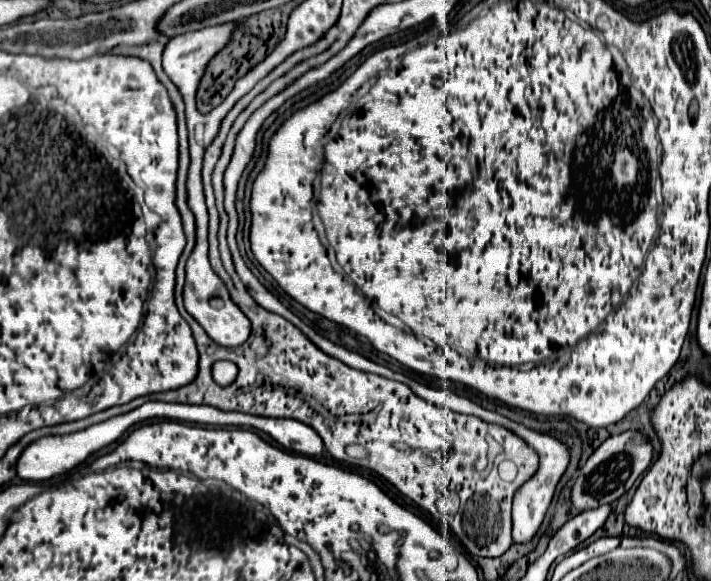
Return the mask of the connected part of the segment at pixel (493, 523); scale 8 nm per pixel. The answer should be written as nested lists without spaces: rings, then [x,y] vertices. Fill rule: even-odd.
[[[239,294],[239,296],[243,300],[241,308],[245,308],[245,314],[251,318],[251,324],[253,324],[253,332],[251,332],[249,340],[241,346],[243,356],[237,356],[233,348],[227,350],[223,346],[217,346],[213,340],[209,340],[209,336],[205,336],[205,330],[201,326],[191,328],[193,336],[197,340],[197,348],[199,348],[199,374],[197,374],[197,378],[179,390],[169,390],[169,392],[161,392],[161,394],[135,398],[133,402],[129,402],[125,406],[113,406],[115,416],[125,414],[133,408],[139,408],[147,400],[161,400],[161,402],[183,402],[183,404],[207,404],[207,406],[213,406],[219,410],[245,412],[245,414],[255,414],[255,416],[295,418],[295,420],[311,426],[321,436],[325,448],[329,450],[329,454],[335,460],[363,466],[363,468],[369,468],[369,470],[381,474],[401,494],[411,498],[417,506],[431,512],[433,516],[435,516],[435,504],[437,504],[439,496],[455,490],[459,500],[461,500],[461,506],[459,506],[457,514],[447,516],[447,522],[471,556],[499,558],[511,548],[511,544],[513,544],[513,538],[511,538],[513,496],[529,478],[535,476],[535,472],[539,468],[539,456],[529,444],[525,444],[525,440],[521,440],[519,436],[515,436],[513,432],[509,432],[507,428],[503,428],[499,424],[489,424],[489,422],[479,420],[477,416],[457,414],[457,412],[451,412],[449,408],[427,404],[423,398],[415,396],[407,384],[393,382],[393,380],[377,376],[377,374],[359,372],[359,370],[343,364],[341,360],[327,356],[289,320],[281,318],[279,314],[267,312],[257,302],[253,302],[249,296],[243,296],[243,294]],[[217,360],[231,360],[237,364],[239,374],[237,374],[233,384],[219,386],[213,382],[211,366]],[[349,444],[363,446],[367,450],[367,456],[365,458],[347,456],[345,446],[349,446]],[[503,460],[511,460],[517,464],[519,474],[517,474],[515,482],[503,482],[499,478],[497,466]]]

